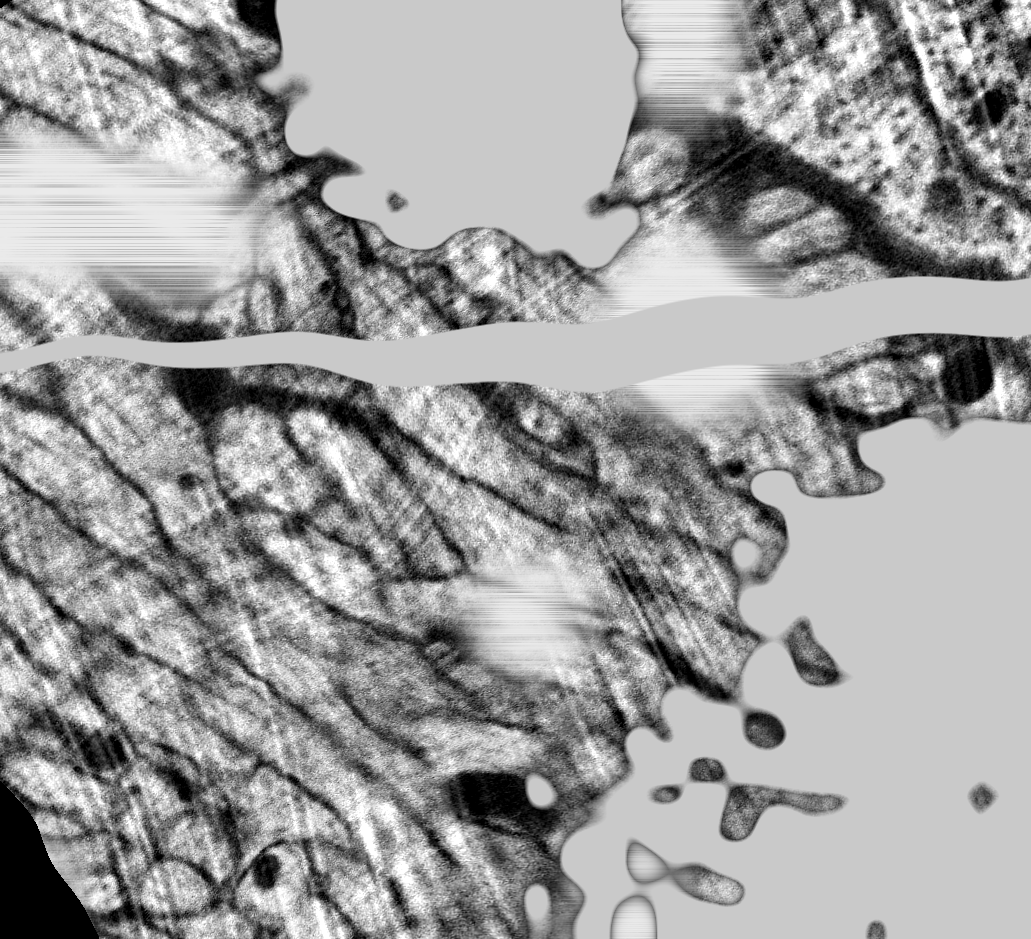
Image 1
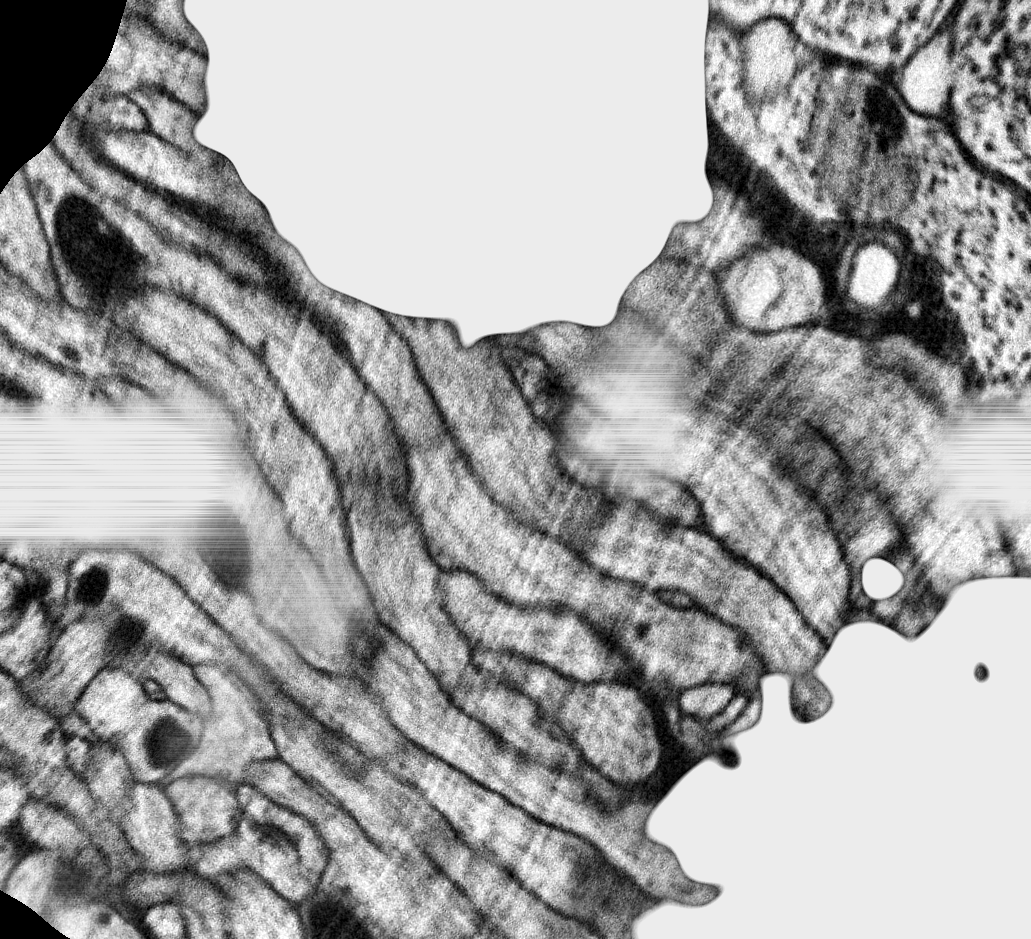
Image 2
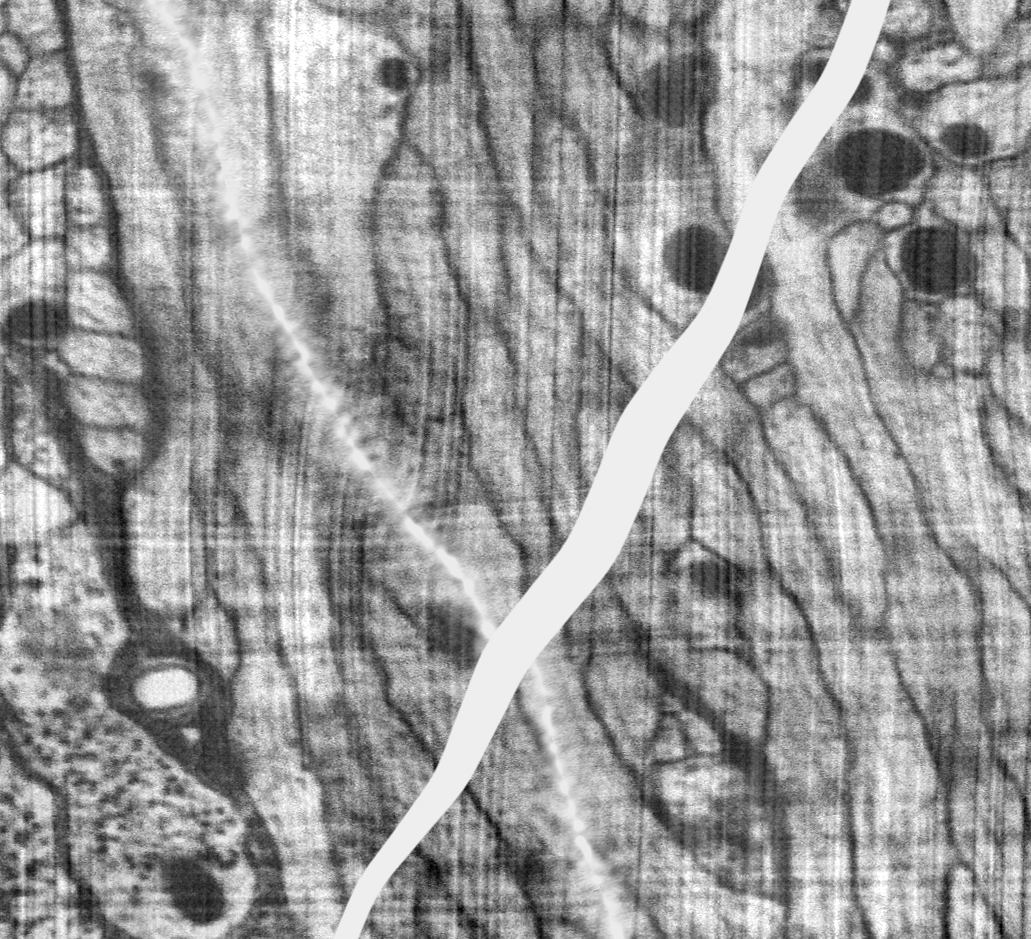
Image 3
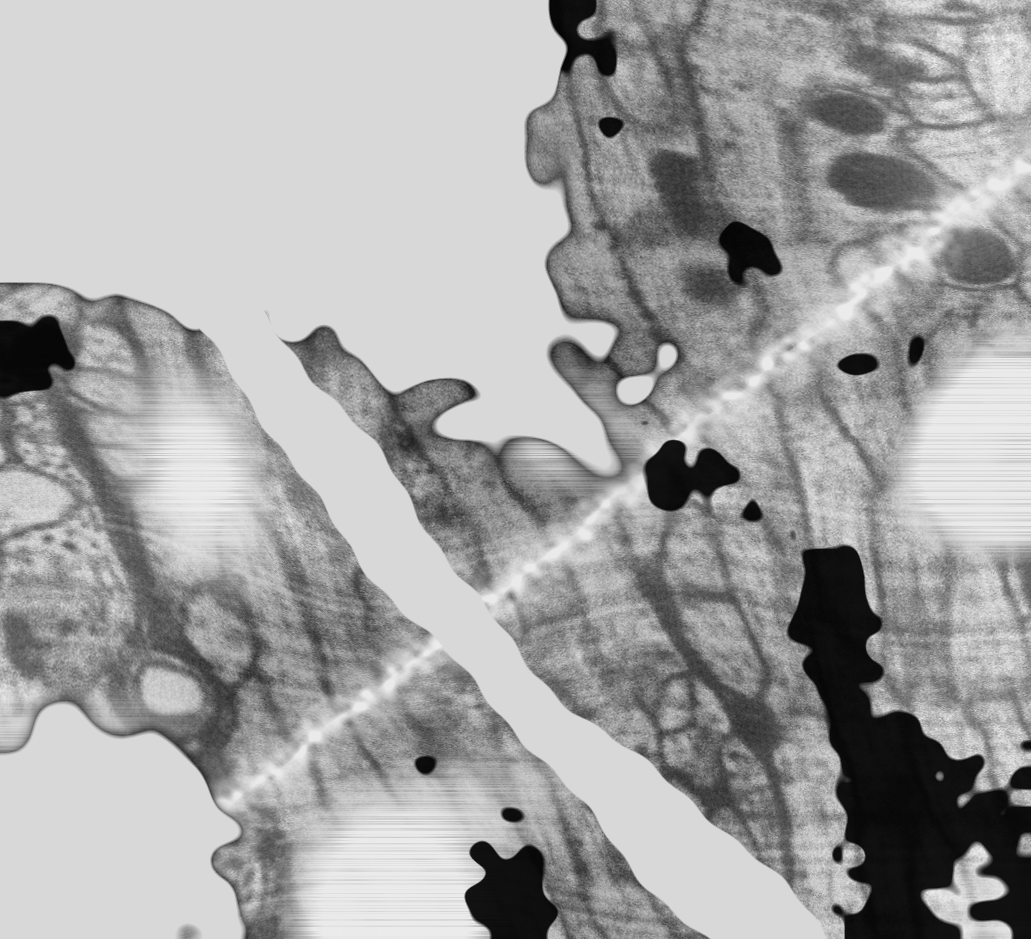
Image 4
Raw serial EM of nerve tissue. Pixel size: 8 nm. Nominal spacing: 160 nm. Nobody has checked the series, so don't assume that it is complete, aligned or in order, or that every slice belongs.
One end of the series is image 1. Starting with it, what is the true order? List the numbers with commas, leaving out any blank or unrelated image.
1, 2, 4, 3

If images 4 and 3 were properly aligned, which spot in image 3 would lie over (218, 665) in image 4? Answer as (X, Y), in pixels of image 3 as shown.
(223, 652)

